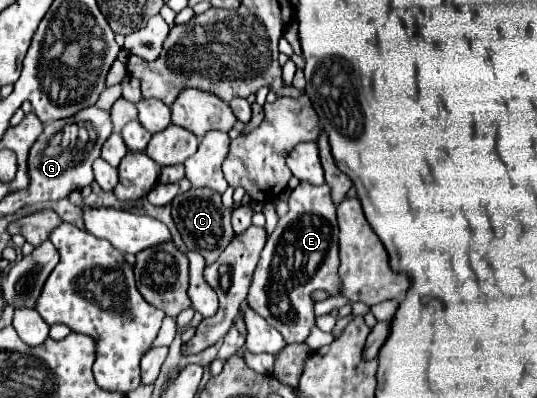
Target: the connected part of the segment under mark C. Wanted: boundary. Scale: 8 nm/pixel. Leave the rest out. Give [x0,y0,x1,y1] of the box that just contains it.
[172,188,232,266]

